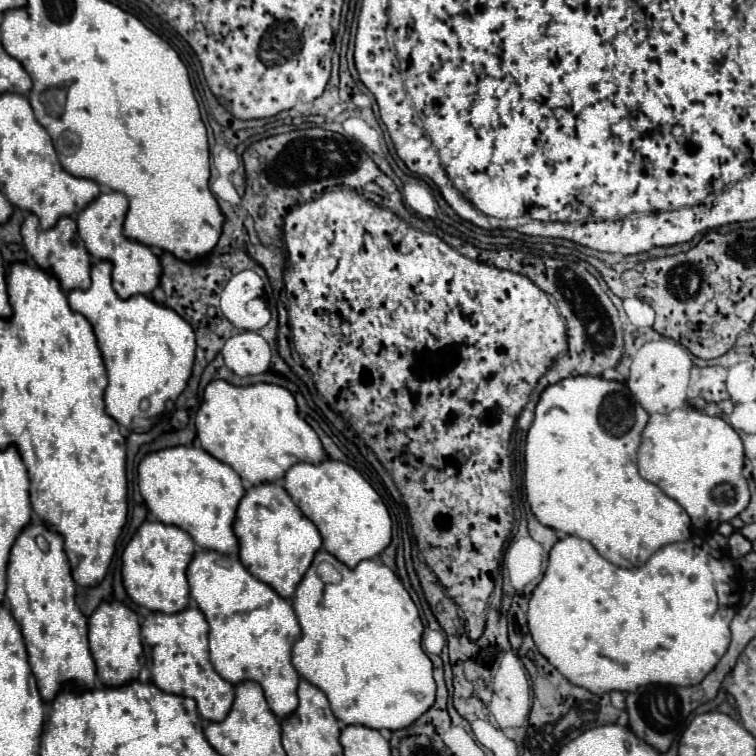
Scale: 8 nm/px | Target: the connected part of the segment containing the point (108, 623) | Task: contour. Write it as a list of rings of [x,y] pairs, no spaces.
[[[102,601],[90,615],[88,627],[90,627],[90,635],[88,635],[90,651],[96,661],[98,679],[110,687],[120,687],[120,685],[136,679],[144,665],[138,615],[120,601]]]

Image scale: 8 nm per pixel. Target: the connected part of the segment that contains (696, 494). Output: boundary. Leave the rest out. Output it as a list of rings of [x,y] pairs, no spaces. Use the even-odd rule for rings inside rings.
[[[676,409],[668,415],[654,413],[642,433],[639,450],[640,475],[682,505],[694,529],[716,531],[720,523],[734,519],[748,507],[750,491],[742,477],[742,439],[724,419],[706,417],[698,409]]]

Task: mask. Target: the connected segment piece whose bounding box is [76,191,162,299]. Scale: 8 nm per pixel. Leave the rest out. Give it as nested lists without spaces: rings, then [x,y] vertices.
[[[108,191],[108,193],[100,193],[76,217],[78,233],[80,233],[82,241],[86,243],[88,253],[92,257],[96,257],[96,259],[106,259],[106,261],[110,261],[114,265],[114,269],[112,269],[112,285],[114,285],[116,293],[122,299],[126,299],[130,295],[150,295],[152,289],[160,283],[160,273],[162,273],[160,261],[150,251],[148,245],[142,245],[138,241],[132,241],[132,239],[124,237],[122,223],[124,223],[126,211],[128,211],[126,195],[116,193],[116,191]]]

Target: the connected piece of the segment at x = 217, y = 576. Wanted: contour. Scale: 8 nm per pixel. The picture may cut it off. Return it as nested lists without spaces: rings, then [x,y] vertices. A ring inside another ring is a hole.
[[[202,549],[194,553],[186,577],[190,583],[190,597],[208,621],[209,655],[218,675],[232,685],[240,681],[260,683],[278,719],[292,713],[298,705],[296,687],[300,681],[290,661],[292,643],[300,635],[292,603],[282,599],[270,585],[252,577],[234,553],[222,555]]]

